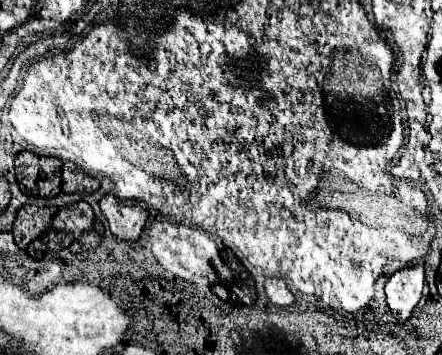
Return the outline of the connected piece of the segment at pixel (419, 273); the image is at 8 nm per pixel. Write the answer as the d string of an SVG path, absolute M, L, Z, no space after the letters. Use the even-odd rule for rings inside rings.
M423 265L399 269L389 277L385 285L385 295L387 295L387 305L397 321L407 321L411 317L413 307L421 299L423 283L425 283Z

